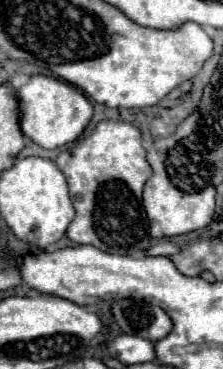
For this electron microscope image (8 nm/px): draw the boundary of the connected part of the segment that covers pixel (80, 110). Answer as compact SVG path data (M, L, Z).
M45 74L31 76L31 80L19 90L19 100L23 100L23 134L41 148L59 148L73 142L93 116L93 104L83 92L79 92L79 88Z

